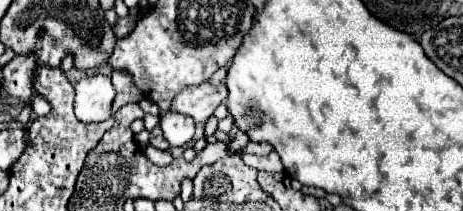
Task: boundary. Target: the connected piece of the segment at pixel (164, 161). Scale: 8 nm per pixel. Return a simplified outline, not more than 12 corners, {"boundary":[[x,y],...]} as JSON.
{"boundary":[[152,145],[144,149],[154,165],[168,165],[172,155]]}

